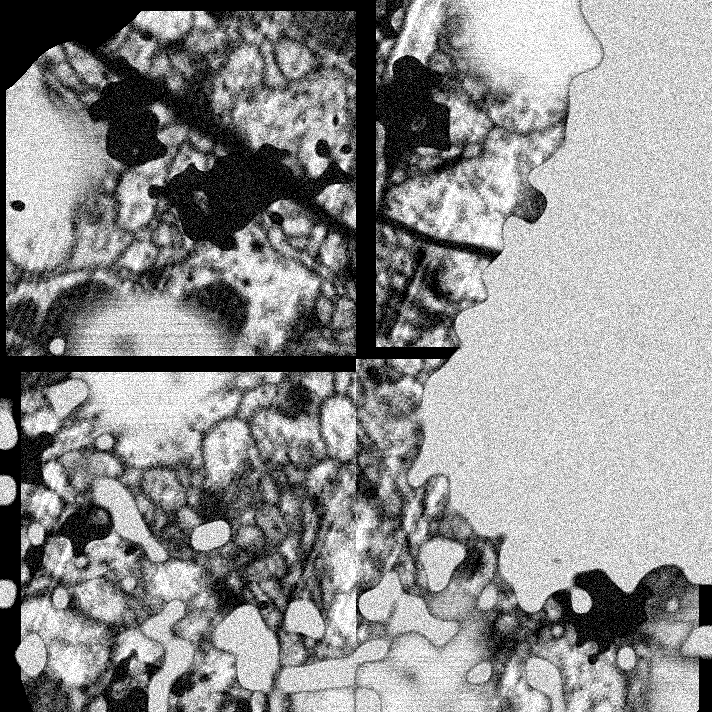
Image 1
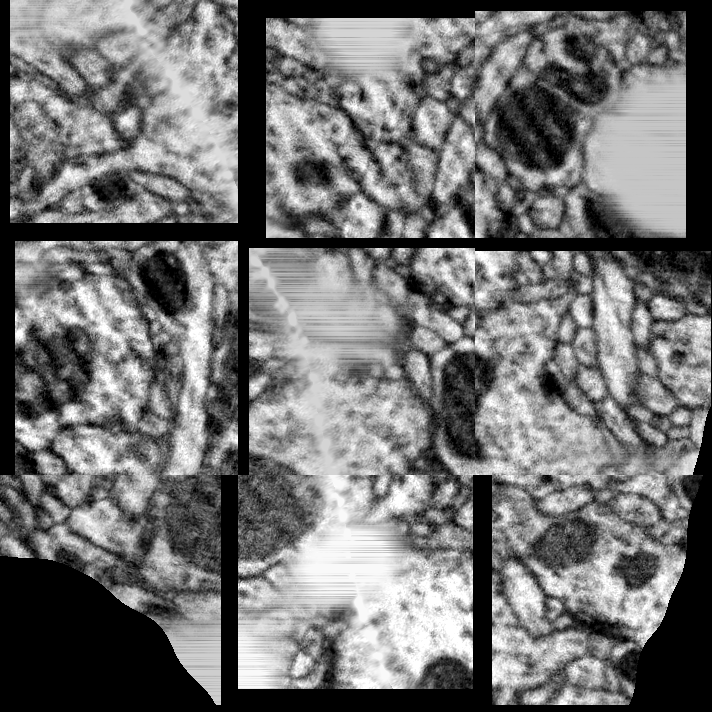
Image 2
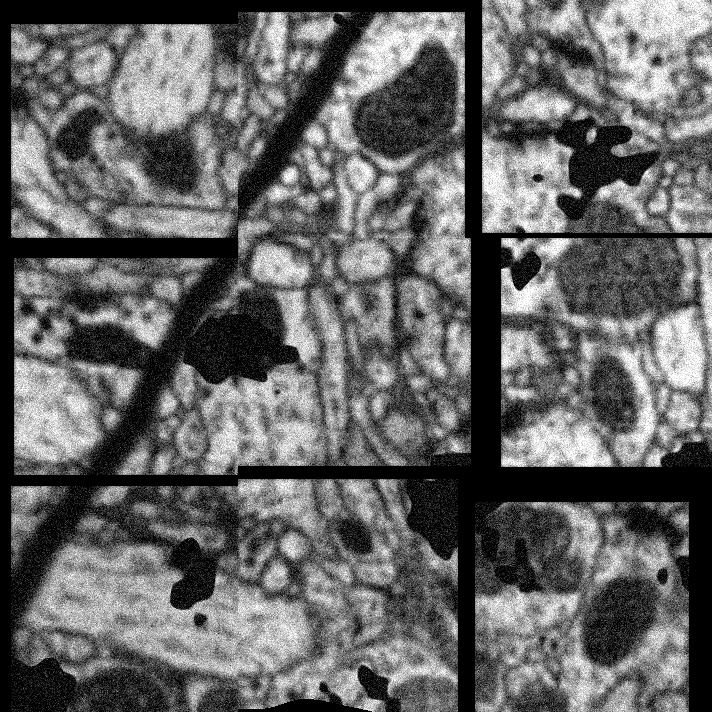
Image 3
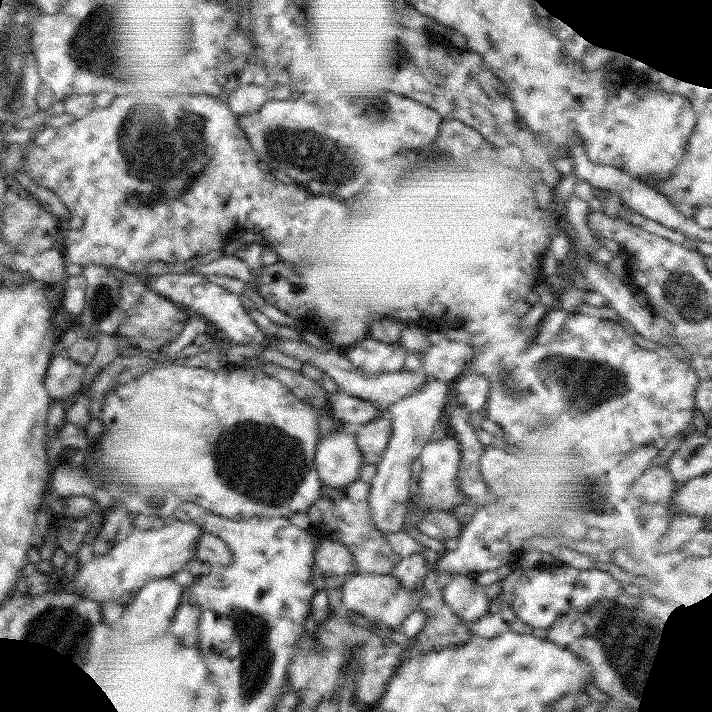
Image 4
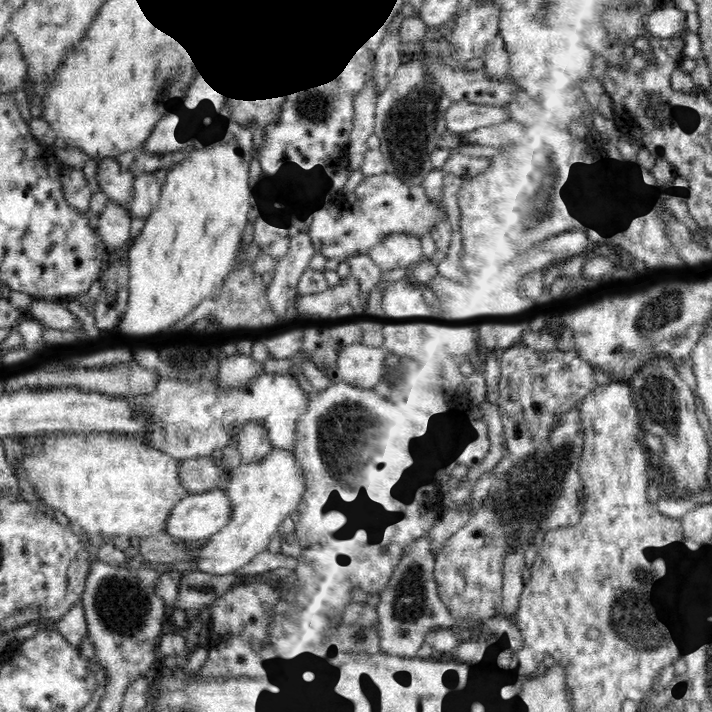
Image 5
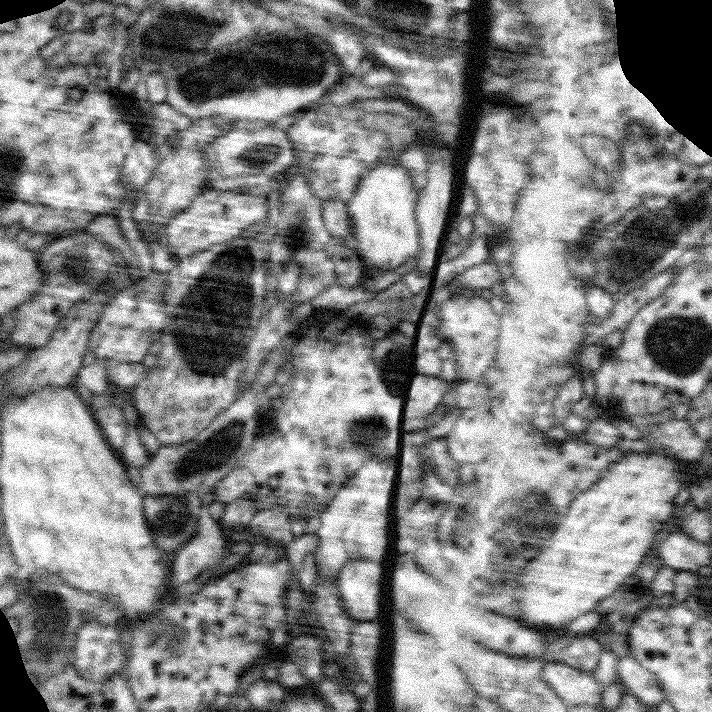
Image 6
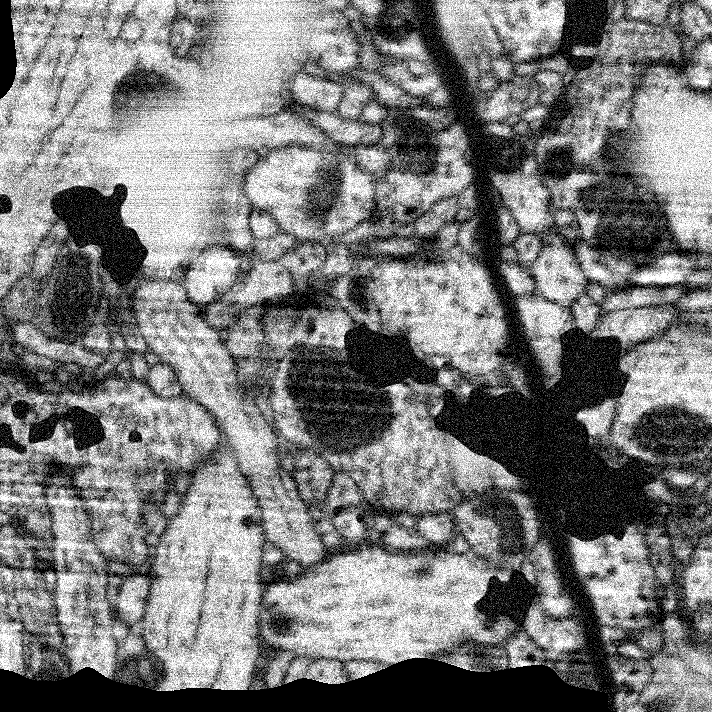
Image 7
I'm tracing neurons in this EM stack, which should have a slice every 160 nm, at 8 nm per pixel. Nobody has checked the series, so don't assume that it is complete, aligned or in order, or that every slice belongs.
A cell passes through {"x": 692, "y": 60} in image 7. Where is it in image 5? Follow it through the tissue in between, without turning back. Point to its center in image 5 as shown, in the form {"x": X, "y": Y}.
{"x": 118, "y": 185}

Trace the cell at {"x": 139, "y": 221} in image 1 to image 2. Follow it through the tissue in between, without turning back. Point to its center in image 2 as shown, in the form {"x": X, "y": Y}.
{"x": 614, "y": 303}

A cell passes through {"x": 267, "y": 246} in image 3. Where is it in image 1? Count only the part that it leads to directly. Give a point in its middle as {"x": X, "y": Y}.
{"x": 344, "y": 428}

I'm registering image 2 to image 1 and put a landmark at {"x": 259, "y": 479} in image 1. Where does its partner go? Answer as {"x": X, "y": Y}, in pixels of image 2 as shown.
{"x": 379, "y": 120}

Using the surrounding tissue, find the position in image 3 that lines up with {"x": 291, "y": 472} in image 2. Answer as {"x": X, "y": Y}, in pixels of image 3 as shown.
{"x": 559, "y": 251}

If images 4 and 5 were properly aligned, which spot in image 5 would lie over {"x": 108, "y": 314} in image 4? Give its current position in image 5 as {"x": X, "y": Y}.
{"x": 466, "y": 613}

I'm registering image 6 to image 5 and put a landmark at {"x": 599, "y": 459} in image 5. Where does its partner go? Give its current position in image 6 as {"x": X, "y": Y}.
{"x": 219, "y": 236}

